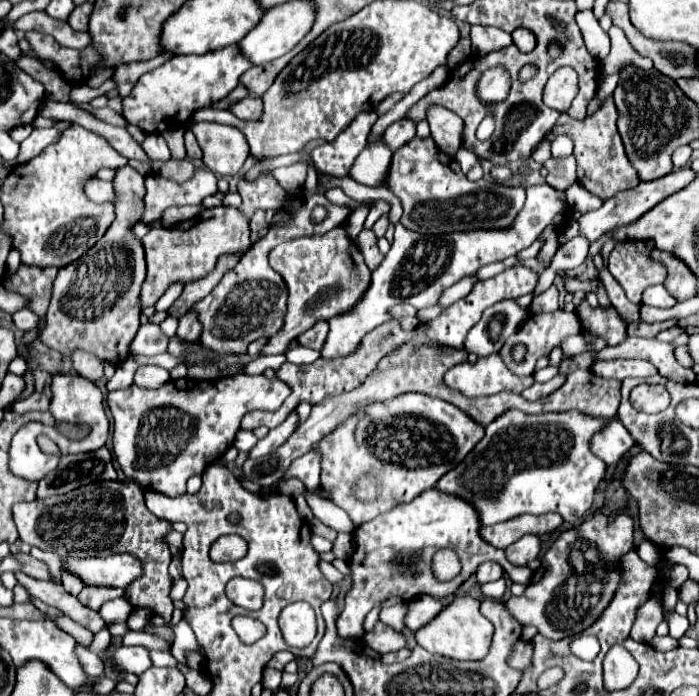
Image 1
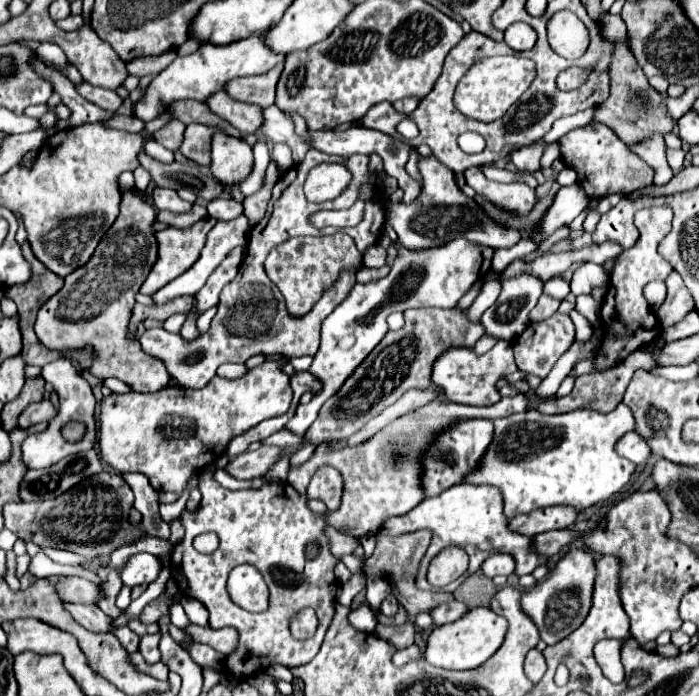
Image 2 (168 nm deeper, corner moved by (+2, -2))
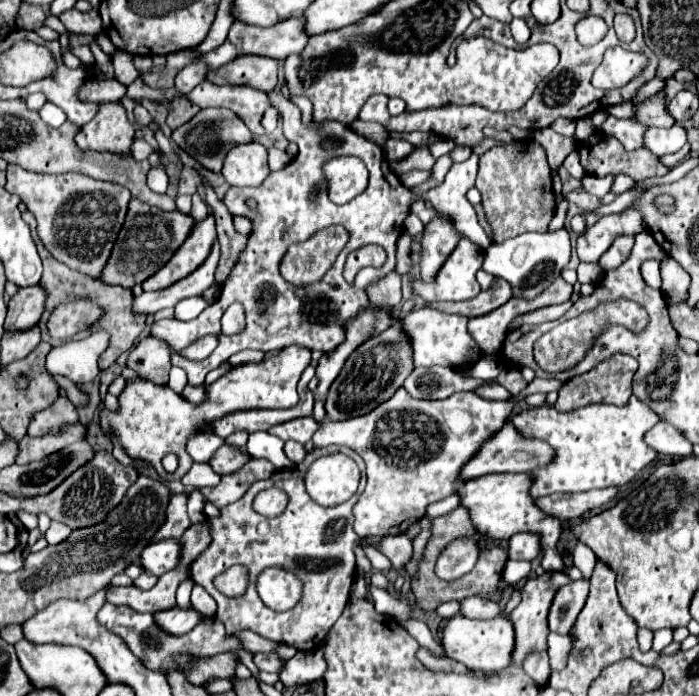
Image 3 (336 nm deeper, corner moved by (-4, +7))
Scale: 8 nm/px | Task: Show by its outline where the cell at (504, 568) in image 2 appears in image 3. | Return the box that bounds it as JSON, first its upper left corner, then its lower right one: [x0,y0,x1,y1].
[509,532,541,560]

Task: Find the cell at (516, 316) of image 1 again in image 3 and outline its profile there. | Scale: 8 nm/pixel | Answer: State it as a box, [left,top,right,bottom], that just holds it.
[483,228,571,298]

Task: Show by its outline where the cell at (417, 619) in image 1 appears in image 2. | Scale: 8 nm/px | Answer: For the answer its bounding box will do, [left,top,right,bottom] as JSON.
[429,601,469,625]

